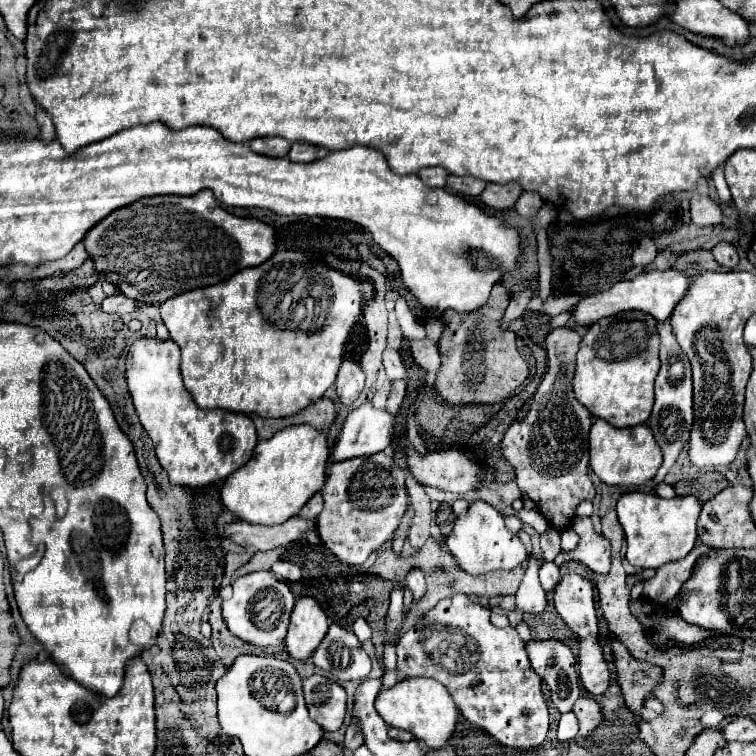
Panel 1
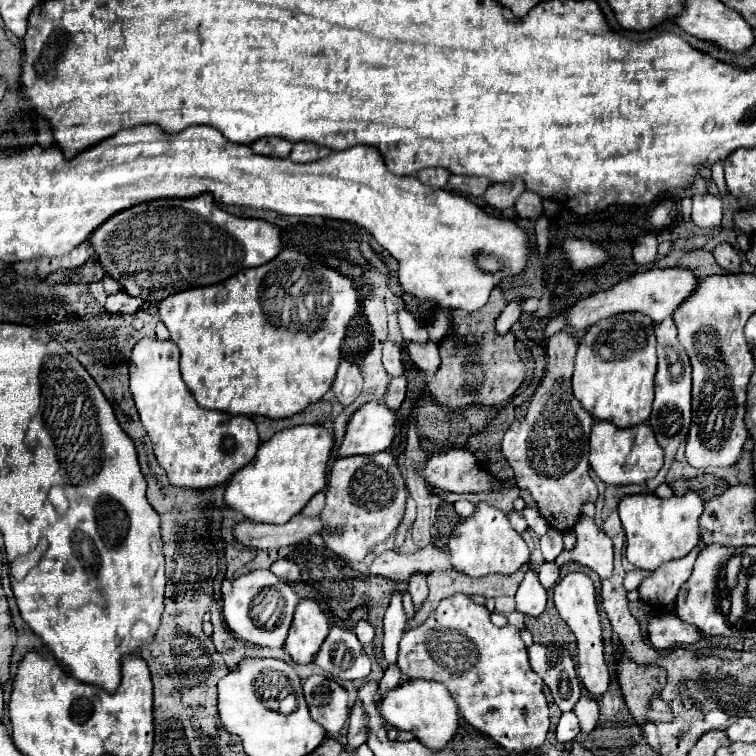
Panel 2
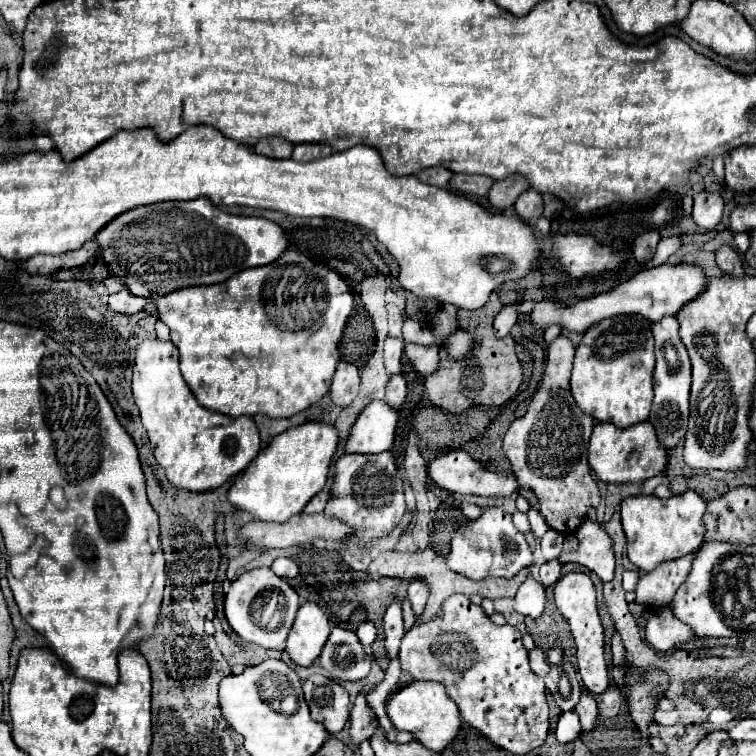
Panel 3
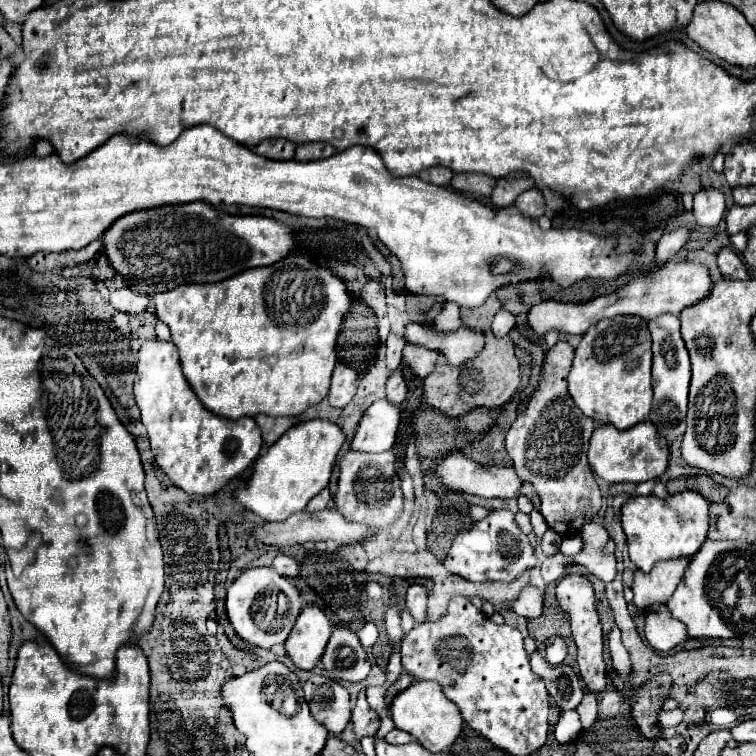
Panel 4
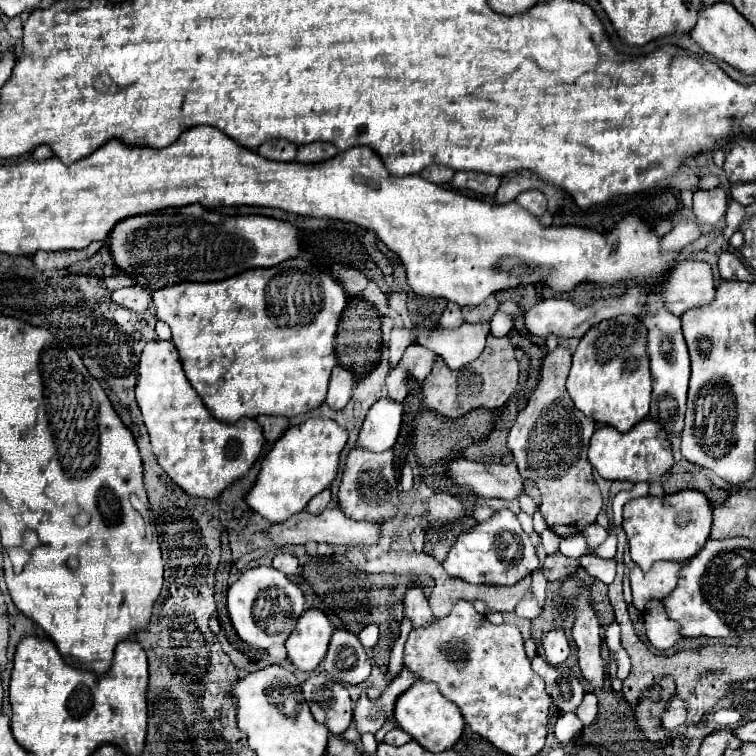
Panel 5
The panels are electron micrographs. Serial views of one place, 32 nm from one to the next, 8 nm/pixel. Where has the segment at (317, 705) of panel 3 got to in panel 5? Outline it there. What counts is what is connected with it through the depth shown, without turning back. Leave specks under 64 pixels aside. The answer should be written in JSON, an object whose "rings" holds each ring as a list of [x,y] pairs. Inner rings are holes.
{"rings":[[[312,674],[302,684],[304,698],[316,722],[324,724],[332,734],[342,734],[352,722],[352,700],[340,682],[322,674]]]}

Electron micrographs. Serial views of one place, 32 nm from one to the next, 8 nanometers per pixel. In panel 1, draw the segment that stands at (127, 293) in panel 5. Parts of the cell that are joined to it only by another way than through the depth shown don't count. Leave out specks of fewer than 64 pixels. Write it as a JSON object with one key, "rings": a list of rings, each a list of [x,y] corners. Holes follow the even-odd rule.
{"rings":[[[114,294],[114,296],[108,296],[104,298],[104,302],[100,304],[100,310],[106,312],[106,314],[116,314],[116,316],[128,316],[134,312],[134,306],[136,306],[136,300],[130,300],[122,294]]]}

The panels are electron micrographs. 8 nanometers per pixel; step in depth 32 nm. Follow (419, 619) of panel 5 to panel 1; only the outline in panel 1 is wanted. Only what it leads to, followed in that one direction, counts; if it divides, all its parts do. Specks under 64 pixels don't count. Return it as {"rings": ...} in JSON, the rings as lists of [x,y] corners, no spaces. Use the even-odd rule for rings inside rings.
{"rings":[[[412,568],[406,578],[404,578],[404,584],[414,592],[414,600],[420,600],[424,596],[424,590],[426,590],[426,582],[424,582],[424,574],[420,568]]]}

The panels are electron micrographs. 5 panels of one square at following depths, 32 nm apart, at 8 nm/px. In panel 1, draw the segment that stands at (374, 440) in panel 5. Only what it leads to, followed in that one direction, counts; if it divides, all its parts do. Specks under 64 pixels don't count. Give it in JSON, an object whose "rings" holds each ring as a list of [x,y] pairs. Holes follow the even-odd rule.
{"rings":[[[364,404],[348,414],[342,432],[332,446],[330,462],[348,460],[348,456],[372,456],[382,452],[392,440],[392,414]]]}

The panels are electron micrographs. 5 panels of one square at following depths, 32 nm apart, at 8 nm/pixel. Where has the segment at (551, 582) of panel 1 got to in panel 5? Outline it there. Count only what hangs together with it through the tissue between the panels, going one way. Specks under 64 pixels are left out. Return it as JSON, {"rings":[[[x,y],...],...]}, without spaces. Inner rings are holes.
{"rings":[[[560,552],[548,556],[542,564],[542,574],[548,582],[556,582],[564,576],[570,576],[578,568],[578,562],[574,558],[566,558]]]}

